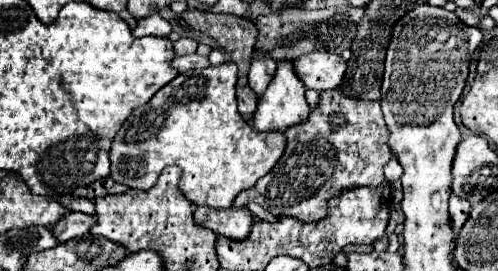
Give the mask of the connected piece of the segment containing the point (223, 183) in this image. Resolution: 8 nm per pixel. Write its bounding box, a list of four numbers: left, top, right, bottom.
[109,63,285,209]

